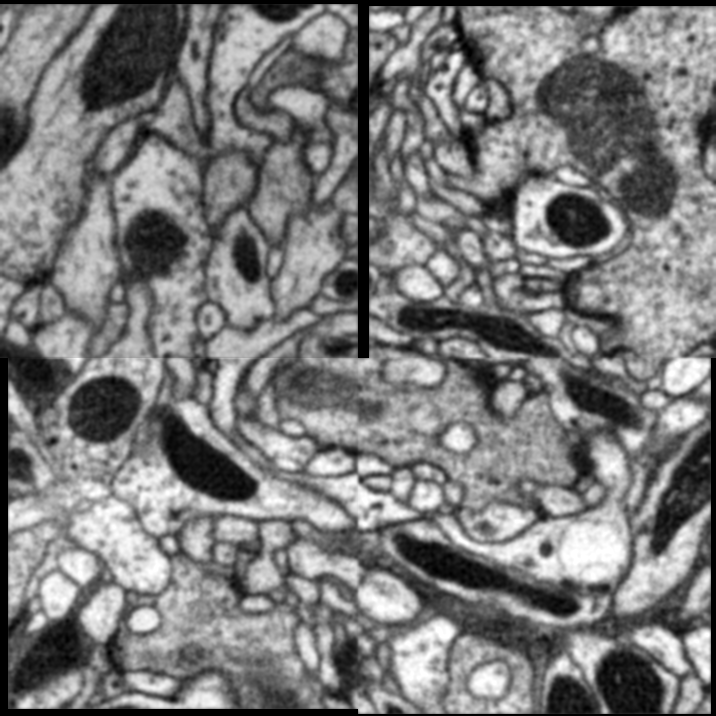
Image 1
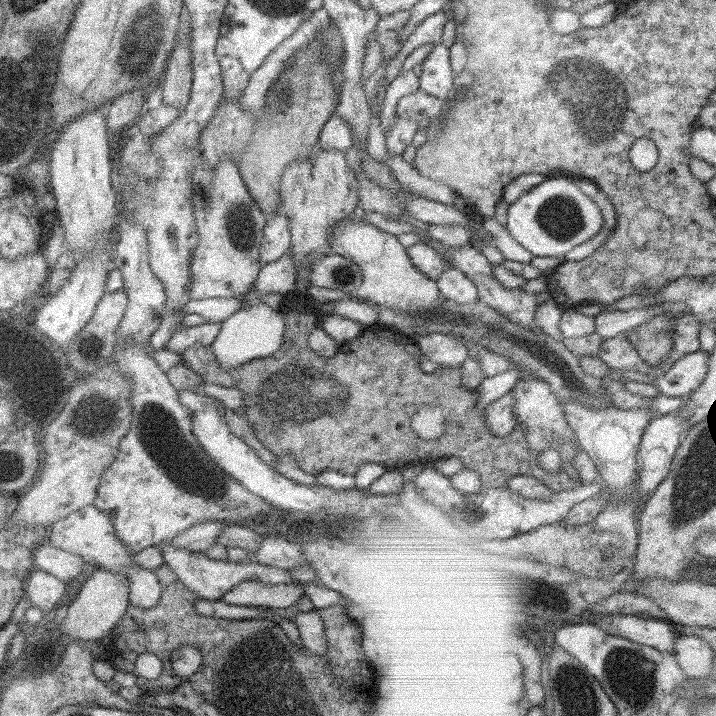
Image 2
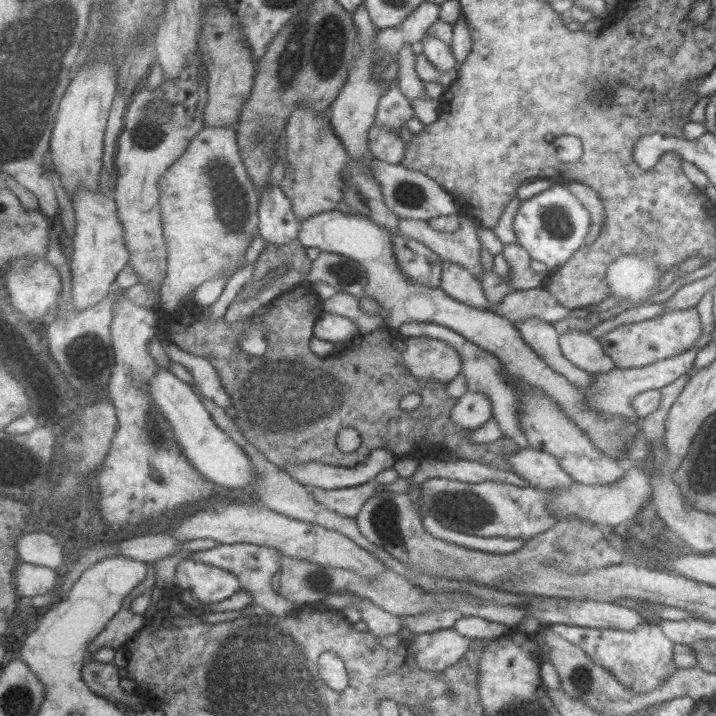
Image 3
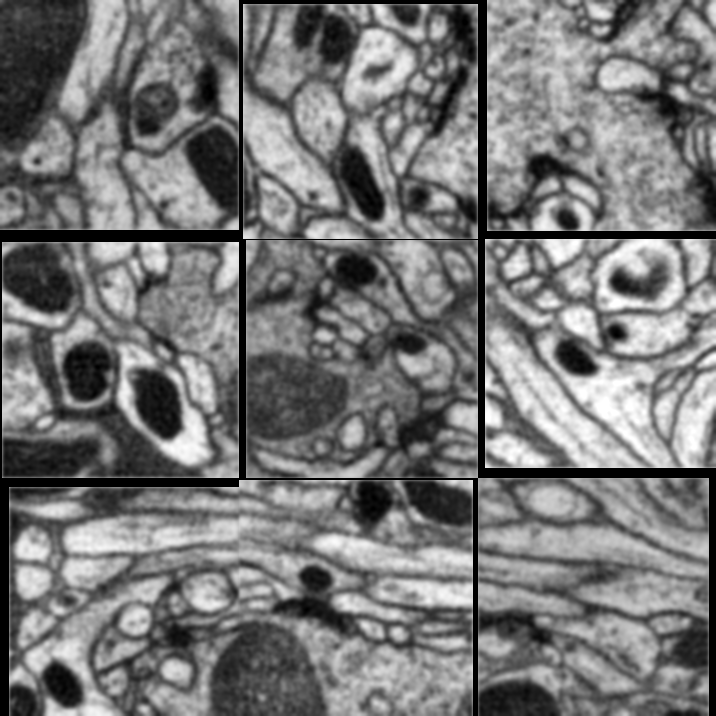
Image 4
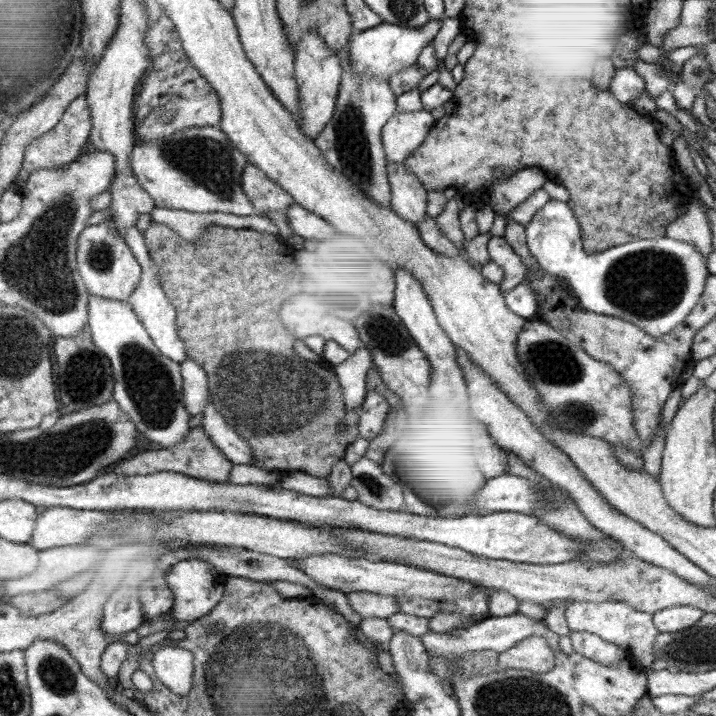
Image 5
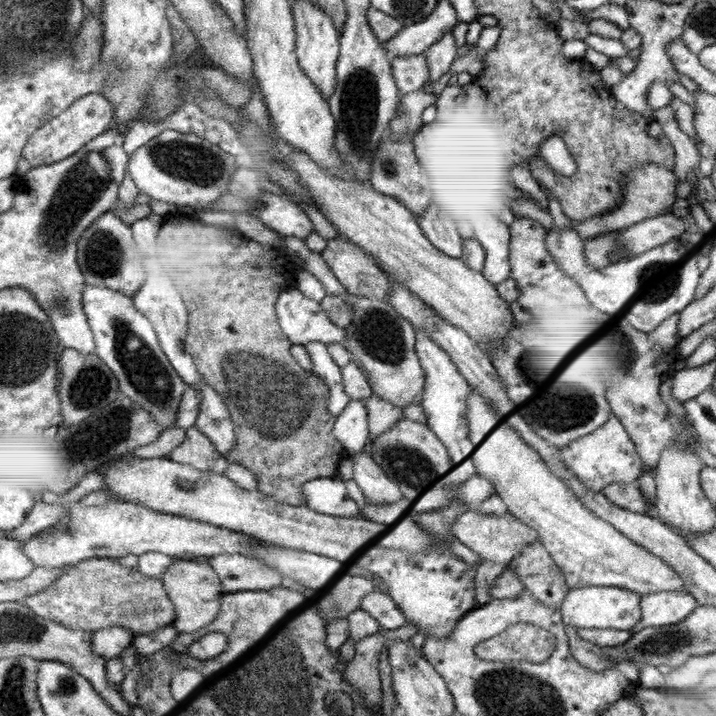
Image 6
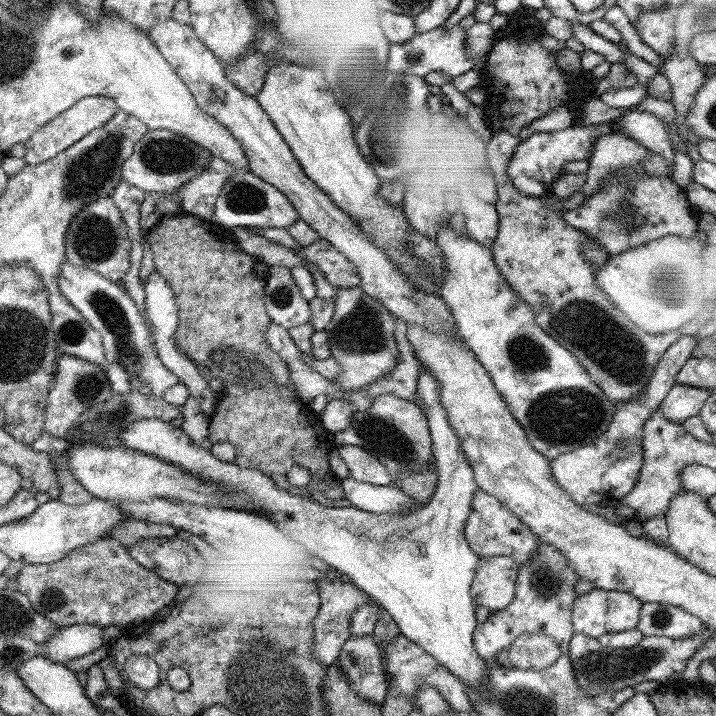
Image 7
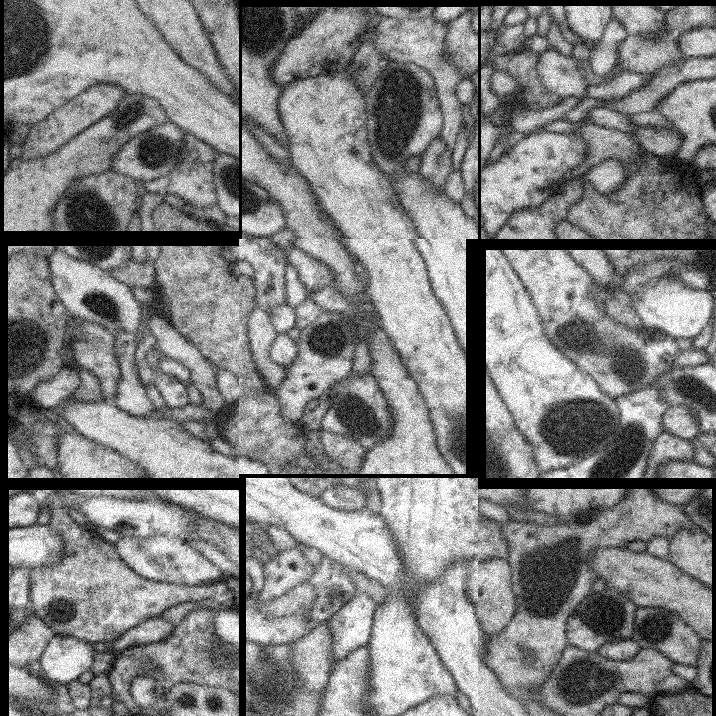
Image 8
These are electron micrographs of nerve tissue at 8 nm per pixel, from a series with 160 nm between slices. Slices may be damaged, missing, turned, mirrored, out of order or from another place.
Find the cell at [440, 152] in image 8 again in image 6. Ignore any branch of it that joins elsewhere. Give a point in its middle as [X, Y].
[439, 229]

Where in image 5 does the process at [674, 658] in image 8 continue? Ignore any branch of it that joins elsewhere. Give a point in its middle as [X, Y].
[674, 619]

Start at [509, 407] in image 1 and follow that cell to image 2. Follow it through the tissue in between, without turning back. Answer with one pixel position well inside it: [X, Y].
[501, 421]

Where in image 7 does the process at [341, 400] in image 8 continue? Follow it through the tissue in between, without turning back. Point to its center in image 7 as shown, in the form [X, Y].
[397, 432]

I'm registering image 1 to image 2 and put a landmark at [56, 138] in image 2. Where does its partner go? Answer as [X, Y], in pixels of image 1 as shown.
[56, 142]

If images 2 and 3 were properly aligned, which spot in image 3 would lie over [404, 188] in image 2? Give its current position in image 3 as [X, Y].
[404, 188]

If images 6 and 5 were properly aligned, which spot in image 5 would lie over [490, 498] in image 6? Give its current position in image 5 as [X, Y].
[496, 505]

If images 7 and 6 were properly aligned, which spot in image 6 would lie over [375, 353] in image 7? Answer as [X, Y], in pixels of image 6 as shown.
[382, 362]

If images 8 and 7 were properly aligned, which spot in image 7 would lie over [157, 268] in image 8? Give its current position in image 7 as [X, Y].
[150, 262]

